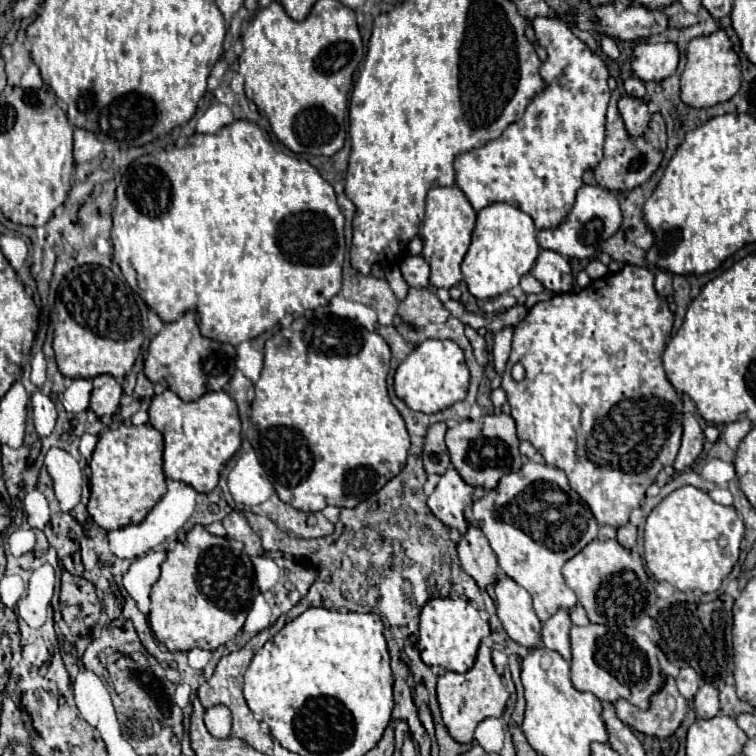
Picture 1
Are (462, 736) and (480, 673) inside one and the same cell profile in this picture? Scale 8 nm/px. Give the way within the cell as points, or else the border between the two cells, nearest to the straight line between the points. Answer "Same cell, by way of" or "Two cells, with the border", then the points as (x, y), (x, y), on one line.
Same cell, by way of (475, 706)

